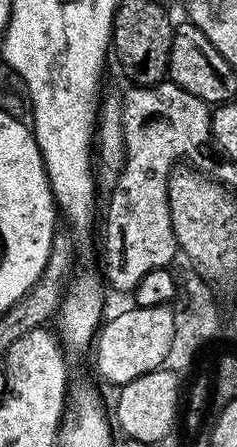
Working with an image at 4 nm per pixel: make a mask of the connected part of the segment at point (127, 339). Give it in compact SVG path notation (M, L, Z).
M168 304L131 311L118 313L113 320L105 319L94 341L96 372L106 383L115 386L129 384L134 378L142 378L142 374L165 367L174 340L176 313Z

